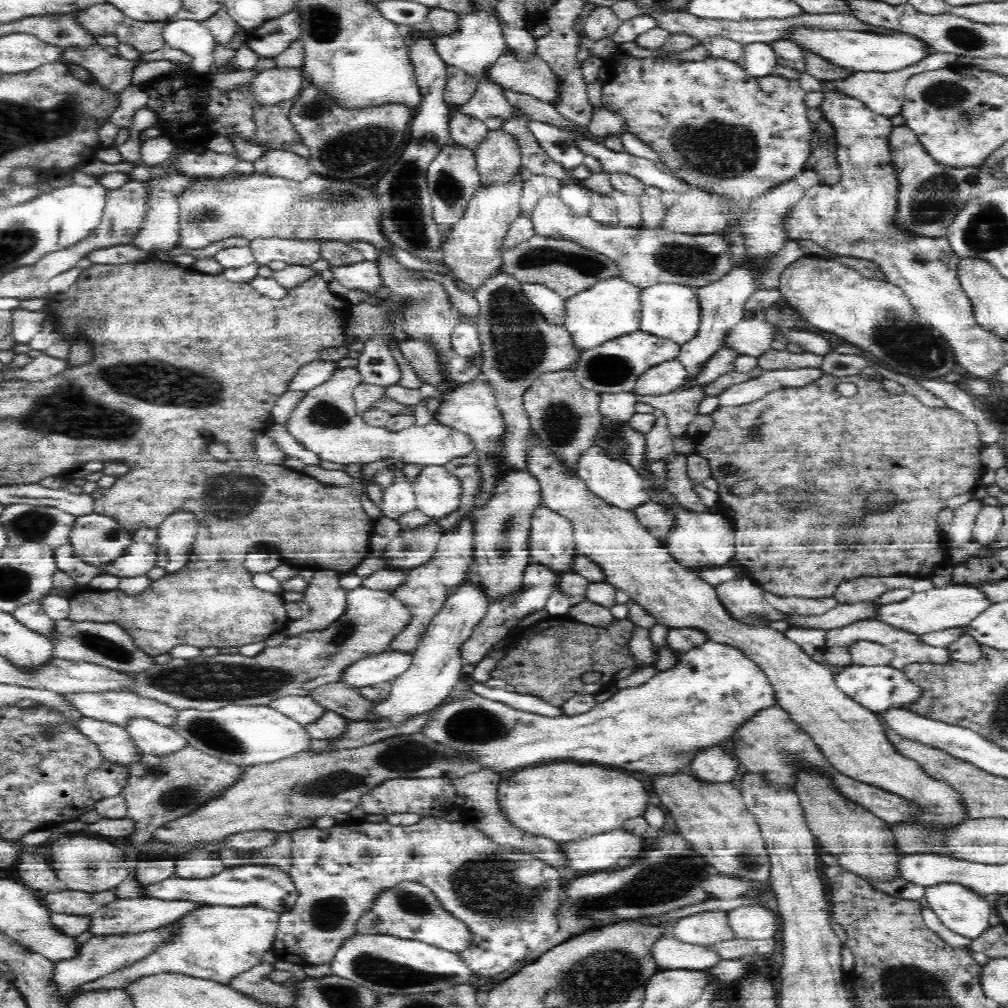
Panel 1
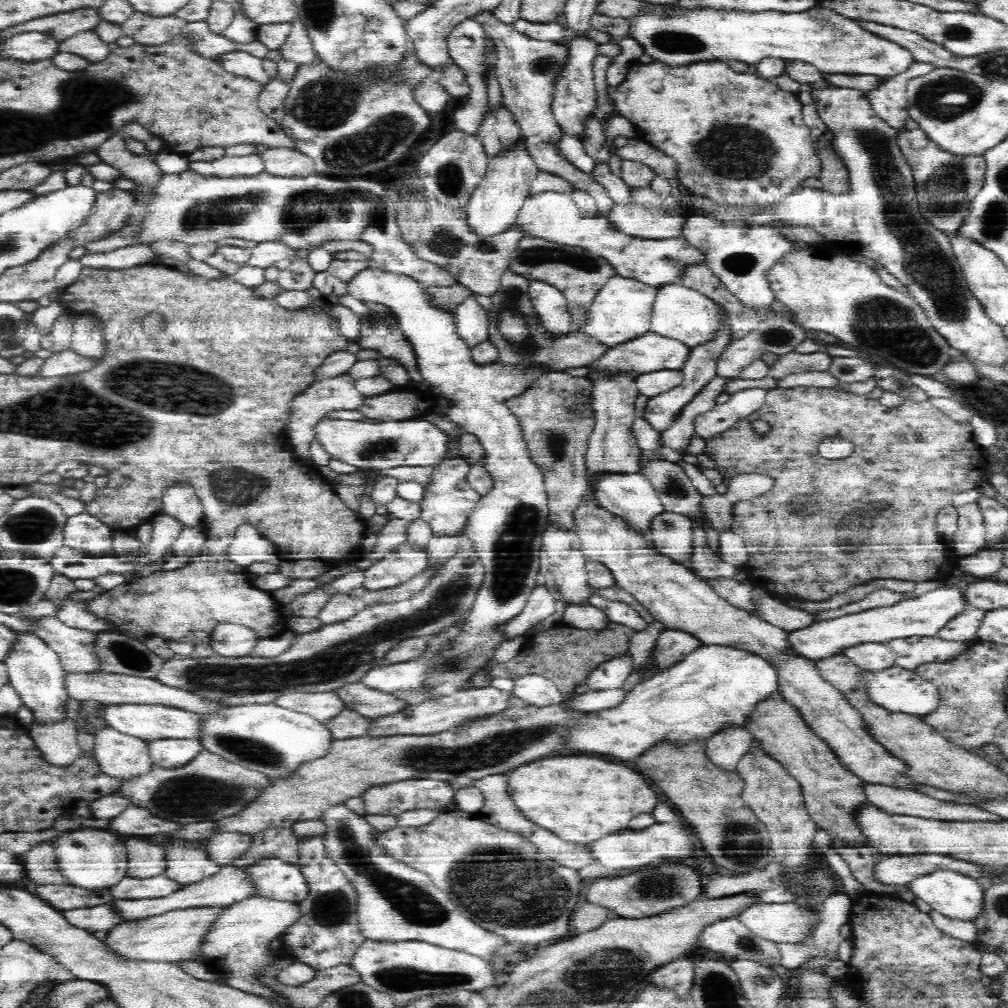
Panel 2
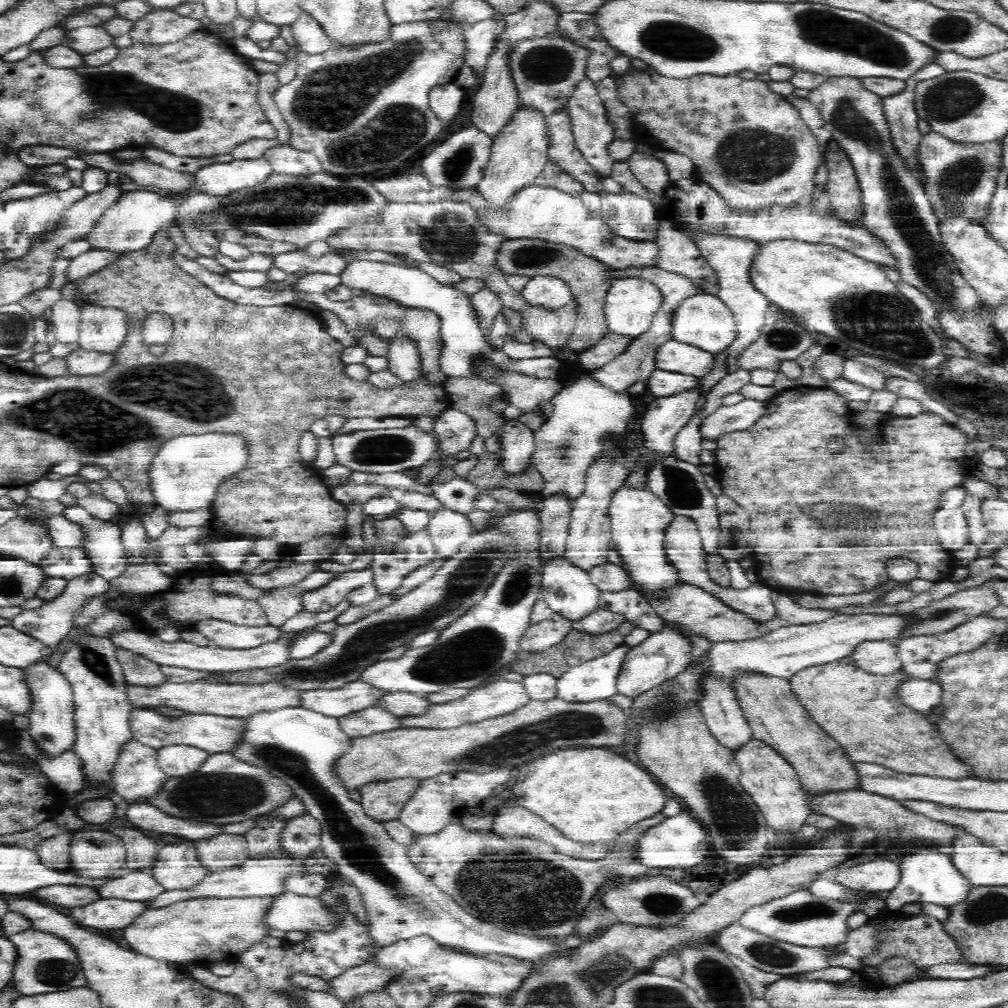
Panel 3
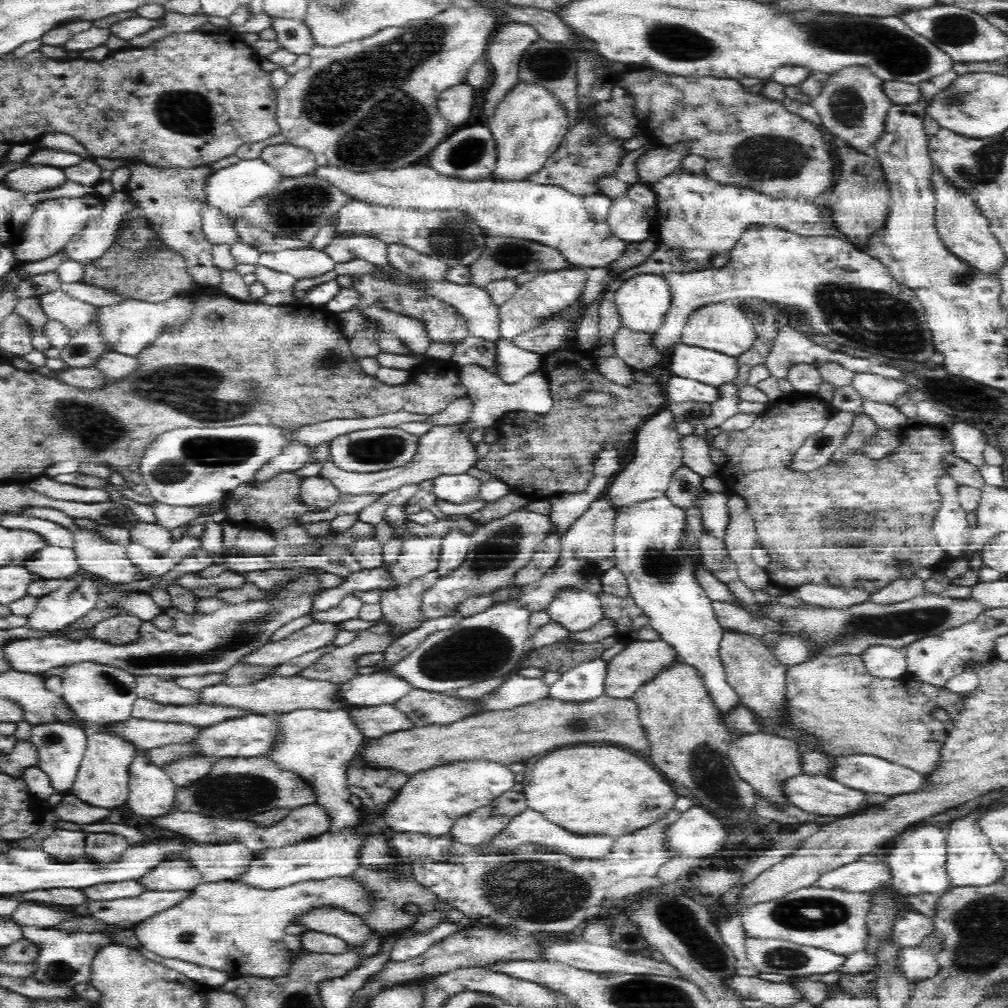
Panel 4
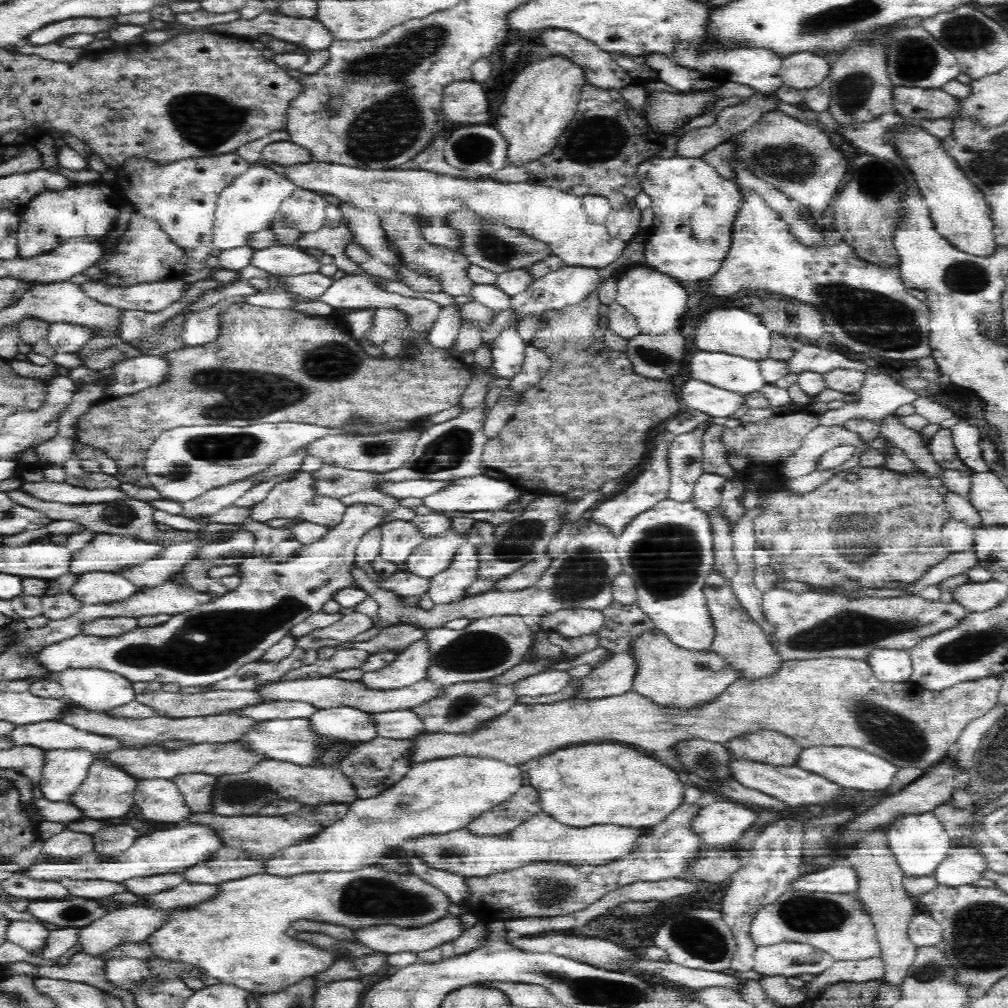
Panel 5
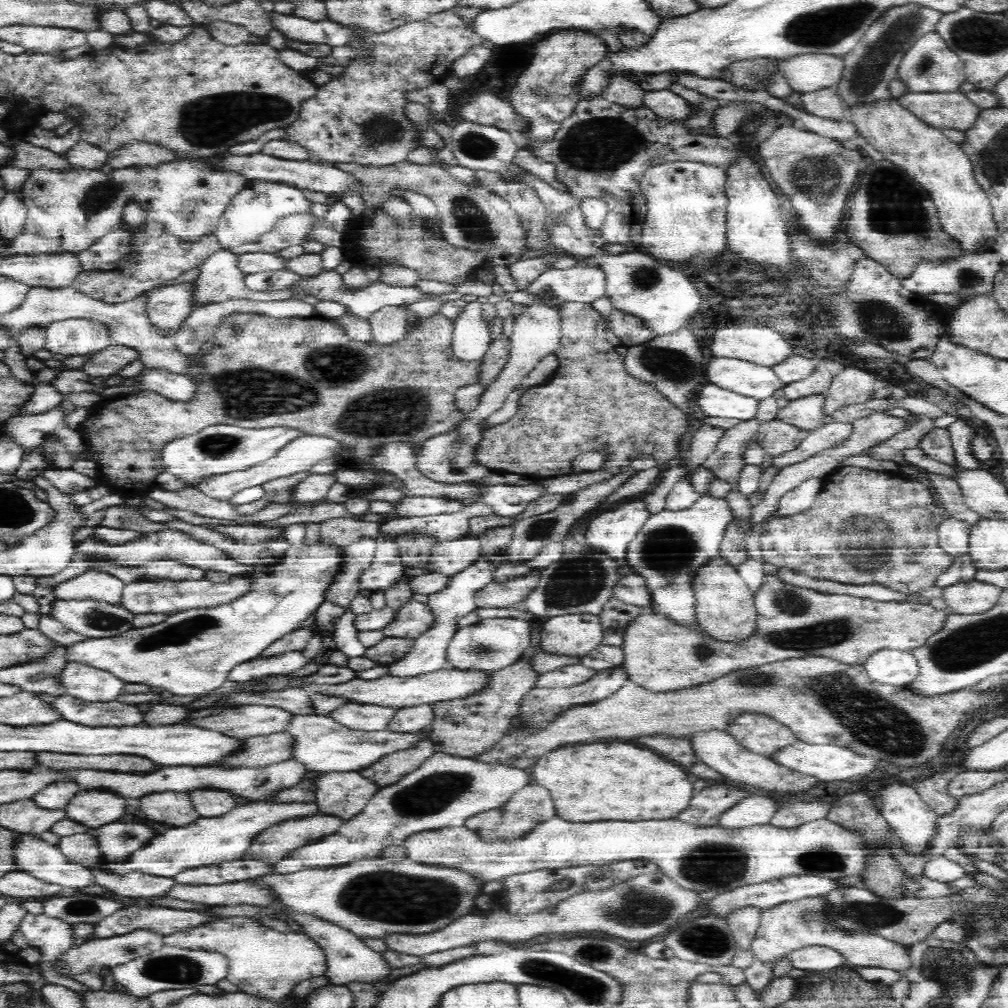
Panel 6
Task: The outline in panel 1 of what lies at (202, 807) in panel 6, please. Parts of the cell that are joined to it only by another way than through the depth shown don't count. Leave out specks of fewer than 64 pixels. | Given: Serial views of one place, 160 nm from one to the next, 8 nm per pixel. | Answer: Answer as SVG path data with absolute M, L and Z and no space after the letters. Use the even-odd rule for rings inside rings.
M136 720L126 730L145 756L160 756L161 759L176 756L189 745L187 738L182 737L178 731L162 728L148 720Z

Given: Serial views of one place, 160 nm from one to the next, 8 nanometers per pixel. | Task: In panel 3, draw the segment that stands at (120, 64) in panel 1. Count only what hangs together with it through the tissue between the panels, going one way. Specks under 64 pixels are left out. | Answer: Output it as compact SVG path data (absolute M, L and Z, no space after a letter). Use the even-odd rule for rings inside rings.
M80 26L69 29L61 44L85 55L110 46L113 40L114 37L102 26Z

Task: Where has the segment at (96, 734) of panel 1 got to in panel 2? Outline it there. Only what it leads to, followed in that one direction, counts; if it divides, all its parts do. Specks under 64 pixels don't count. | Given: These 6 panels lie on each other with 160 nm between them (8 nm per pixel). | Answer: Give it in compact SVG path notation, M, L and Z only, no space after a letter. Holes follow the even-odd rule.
M102 730L95 740L95 762L101 772L120 782L154 772L149 744L116 730Z

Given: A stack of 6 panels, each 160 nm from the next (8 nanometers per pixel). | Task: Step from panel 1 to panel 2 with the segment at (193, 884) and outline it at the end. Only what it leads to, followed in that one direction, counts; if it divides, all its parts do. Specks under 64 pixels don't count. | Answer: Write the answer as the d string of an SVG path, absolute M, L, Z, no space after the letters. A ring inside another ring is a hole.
M264 859L250 869L258 876L260 895L301 903L310 894L308 879L298 863ZM127 874L118 884L110 886L110 895L112 900L142 900L168 896L176 888L182 887L164 874L142 878L134 878Z

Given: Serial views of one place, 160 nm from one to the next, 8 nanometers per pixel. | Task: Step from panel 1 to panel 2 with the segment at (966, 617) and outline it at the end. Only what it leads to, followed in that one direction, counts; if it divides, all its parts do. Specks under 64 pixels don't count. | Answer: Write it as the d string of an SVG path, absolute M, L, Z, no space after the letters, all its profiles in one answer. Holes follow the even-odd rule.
M941 585L933 591L918 596L903 597L892 606L847 614L840 618L815 621L804 628L789 629L785 632L784 658L804 659L804 662L816 662L842 655L849 648L862 643L889 643L910 636L936 636L938 631L952 620L956 614L965 610L966 603L961 598L961 585Z

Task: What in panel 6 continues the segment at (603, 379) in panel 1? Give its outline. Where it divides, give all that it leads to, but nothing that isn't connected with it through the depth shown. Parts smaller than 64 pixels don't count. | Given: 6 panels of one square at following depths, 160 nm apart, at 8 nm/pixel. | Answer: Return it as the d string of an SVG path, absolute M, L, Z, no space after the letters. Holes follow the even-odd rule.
M714 357L707 372L710 383L758 401L772 398L787 385L772 368L744 360Z

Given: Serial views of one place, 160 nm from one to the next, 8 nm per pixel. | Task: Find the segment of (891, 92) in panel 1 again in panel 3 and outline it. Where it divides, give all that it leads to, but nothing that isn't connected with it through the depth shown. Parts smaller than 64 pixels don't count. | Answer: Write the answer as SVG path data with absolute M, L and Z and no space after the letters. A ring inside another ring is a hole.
M938 62L931 64L931 66L924 67L922 71L906 81L907 87L903 93L883 97L885 117L887 118L888 128L892 137L893 158L896 158L900 166L904 167L904 170L908 170L912 178L916 179L916 183L920 185L921 190L924 191L927 190L928 175L927 172L923 171L923 163L919 159L919 148L924 134L918 129L918 120L921 118L915 109L915 92L918 84L942 76L942 74L946 74L946 71Z

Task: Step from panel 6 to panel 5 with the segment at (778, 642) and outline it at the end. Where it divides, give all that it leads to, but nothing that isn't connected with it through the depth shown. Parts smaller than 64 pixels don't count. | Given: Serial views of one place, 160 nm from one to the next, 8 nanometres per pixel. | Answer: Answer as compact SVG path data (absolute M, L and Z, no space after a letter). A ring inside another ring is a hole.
M773 587L763 592L760 608L765 626L771 626L768 644L781 661L830 656L868 660L876 649L905 650L924 639L954 628L969 612L951 601L928 601L918 594L903 597L845 597L834 593L796 592ZM646 628L629 640L632 662L636 663L633 690L661 704L700 705L719 696L732 680L743 676L730 660L711 648L684 648L659 628Z

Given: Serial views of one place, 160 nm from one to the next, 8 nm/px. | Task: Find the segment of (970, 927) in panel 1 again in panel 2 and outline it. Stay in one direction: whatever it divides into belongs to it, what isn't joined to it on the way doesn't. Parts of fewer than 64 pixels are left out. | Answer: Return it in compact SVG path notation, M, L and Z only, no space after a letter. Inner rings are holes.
M936 868L933 869L932 872L922 872L904 884L906 891L910 890L916 898L928 902L928 906L932 909L946 916L961 918L967 921L970 921L970 918L973 918L980 912L984 887L985 883L983 883L983 881L952 868Z

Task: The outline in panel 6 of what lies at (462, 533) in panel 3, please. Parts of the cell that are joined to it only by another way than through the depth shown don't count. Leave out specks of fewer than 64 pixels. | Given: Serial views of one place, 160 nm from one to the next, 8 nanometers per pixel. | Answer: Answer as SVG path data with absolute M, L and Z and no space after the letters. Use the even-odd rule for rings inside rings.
M481 559L476 564L451 577L449 587L433 595L429 595L427 604L432 613L432 626L415 640L413 649L404 658L401 658L396 664L388 666L391 674L396 676L410 676L430 672L438 668L451 667L447 650L450 641L454 638L456 632L458 632L458 622L464 616L468 616L470 612L476 610L474 594L480 588L484 588L484 586L494 581L497 570L498 567L491 561Z

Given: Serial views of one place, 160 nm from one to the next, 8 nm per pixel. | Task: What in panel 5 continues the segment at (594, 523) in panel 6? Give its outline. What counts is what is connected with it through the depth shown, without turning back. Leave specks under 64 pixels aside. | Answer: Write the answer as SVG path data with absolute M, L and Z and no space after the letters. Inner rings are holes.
M664 431L656 434L653 444L654 451L651 452L648 459L641 465L644 467L644 470L635 478L634 482L627 486L623 492L616 494L615 497L612 495L609 500L596 507L590 521L596 523L596 527L602 527L604 531L608 531L608 534L618 538L626 532L636 518L643 515L644 512L656 508L660 502L667 499L670 467L668 467L666 462L666 435L667 433Z

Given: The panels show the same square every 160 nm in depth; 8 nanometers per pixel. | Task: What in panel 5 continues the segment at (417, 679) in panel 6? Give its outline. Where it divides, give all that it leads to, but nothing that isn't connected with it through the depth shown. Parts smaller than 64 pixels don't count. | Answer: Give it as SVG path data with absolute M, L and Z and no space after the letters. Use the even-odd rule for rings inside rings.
M331 676L320 678L311 678L306 680L295 680L270 685L270 688L260 690L264 697L268 699L280 699L288 701L300 700L314 705L318 705L320 709L328 709L335 707L344 707L345 705L351 708L368 710L368 713L388 712L401 709L412 709L416 706L425 704L438 696L444 696L448 692L448 688L453 684L444 684L436 682L429 678L424 678L406 686L400 686L390 689L372 688L366 684L363 679L357 681L348 681L337 679Z

